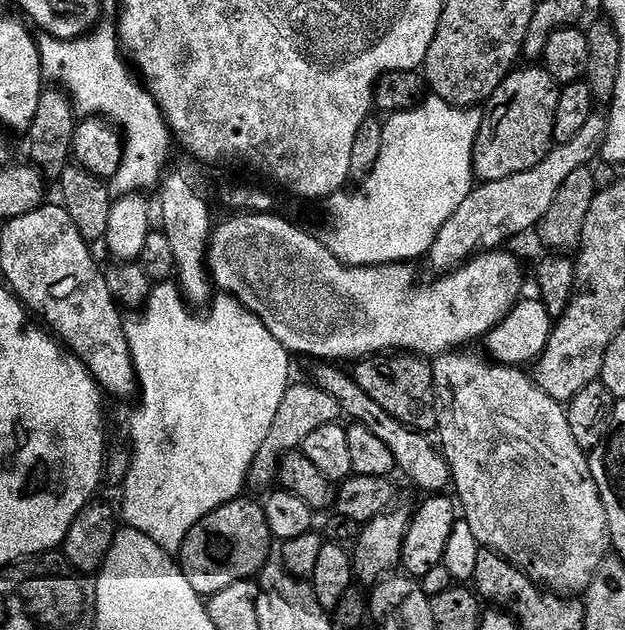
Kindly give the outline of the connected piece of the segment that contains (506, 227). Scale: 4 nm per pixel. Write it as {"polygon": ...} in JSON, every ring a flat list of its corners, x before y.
{"polygon":[[594,112,586,124,582,124,582,132,578,132,574,140,553,145,542,164,514,176,506,176,506,180,480,182,470,196,462,200,458,212,454,212,454,216,450,216,442,226,434,244,428,249,426,262,440,270,436,272,451,272,478,254,503,247,507,238,516,238,527,230,535,231,546,212,550,212,550,204,554,204,562,184,566,184,578,168,595,163,595,158,601,157,607,139,608,118]]}

